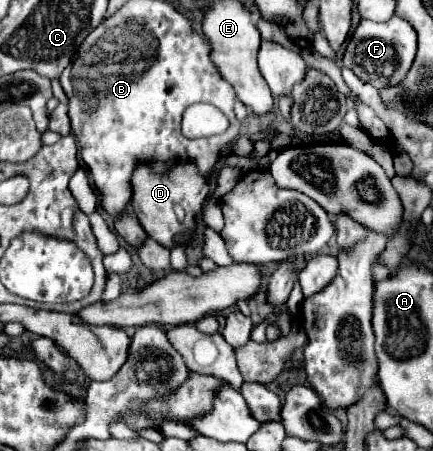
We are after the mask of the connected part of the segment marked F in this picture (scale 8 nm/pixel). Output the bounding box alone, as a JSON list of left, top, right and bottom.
[344,17,416,89]

